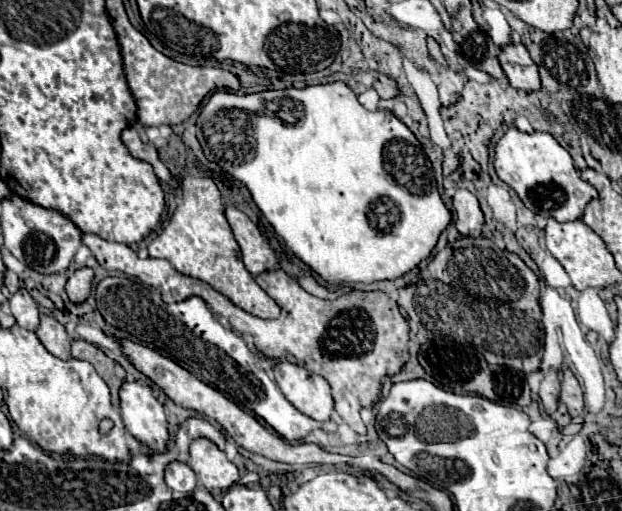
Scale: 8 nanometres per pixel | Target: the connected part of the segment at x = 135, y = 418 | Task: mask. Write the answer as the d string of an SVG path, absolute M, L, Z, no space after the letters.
M126 381L120 389L122 419L130 435L162 453L168 441L166 413L162 403L152 393L152 387L140 381Z

